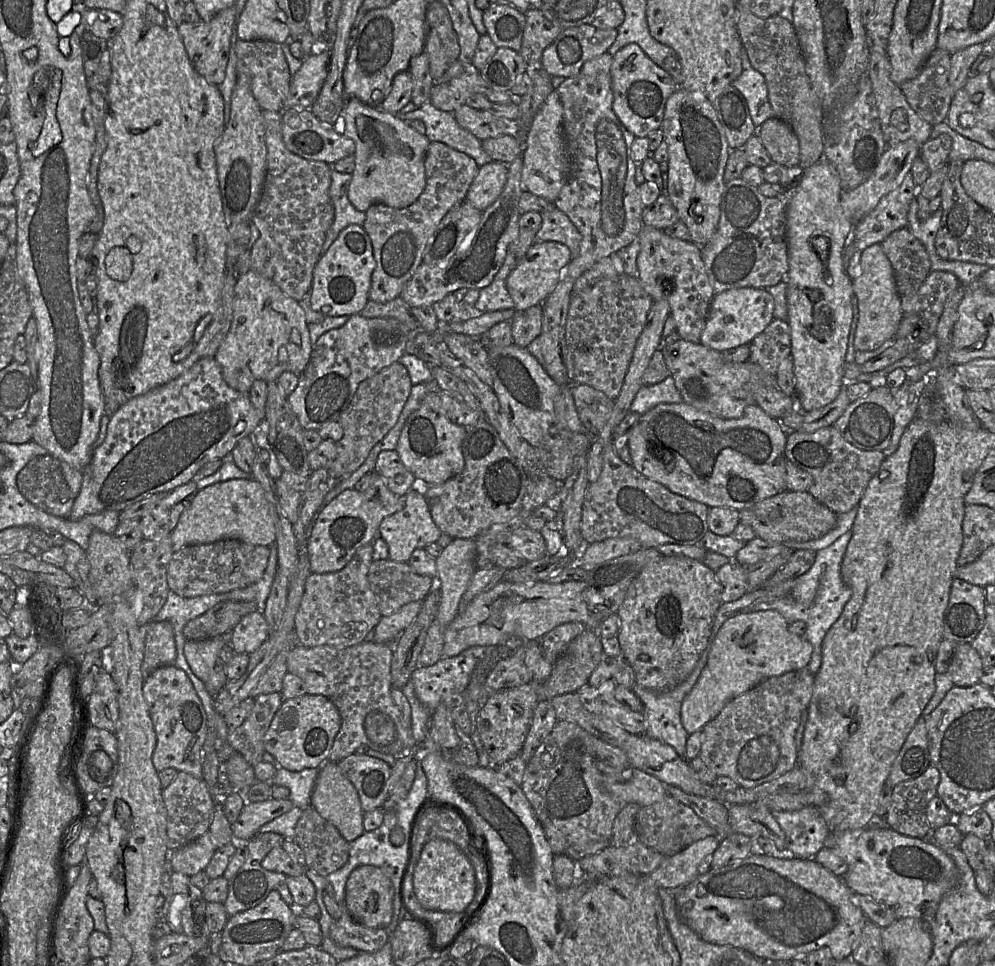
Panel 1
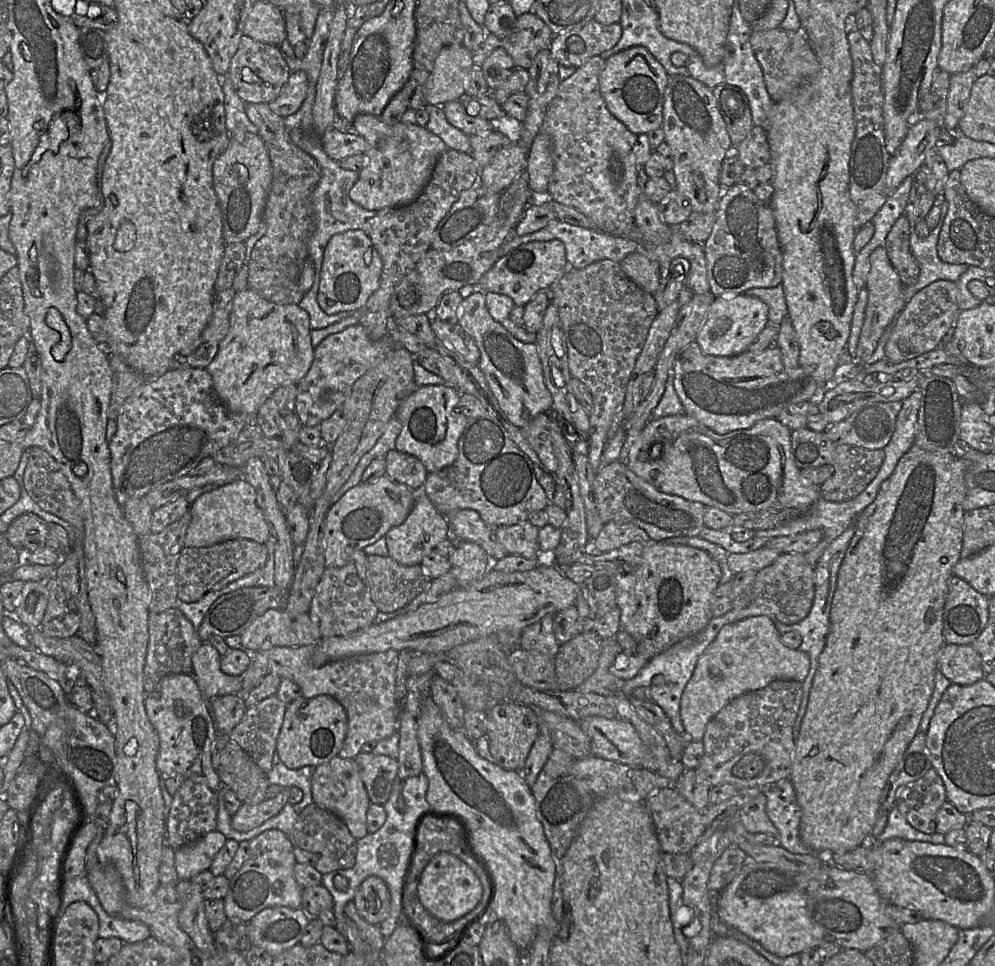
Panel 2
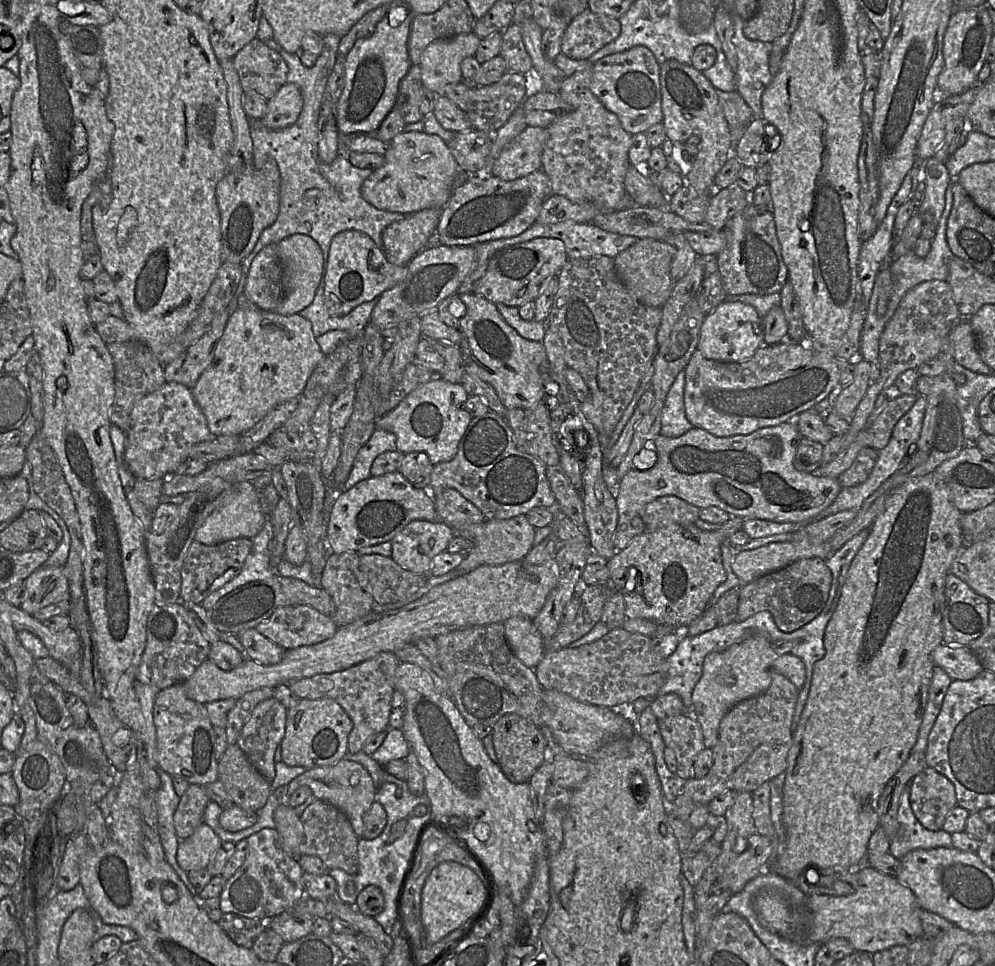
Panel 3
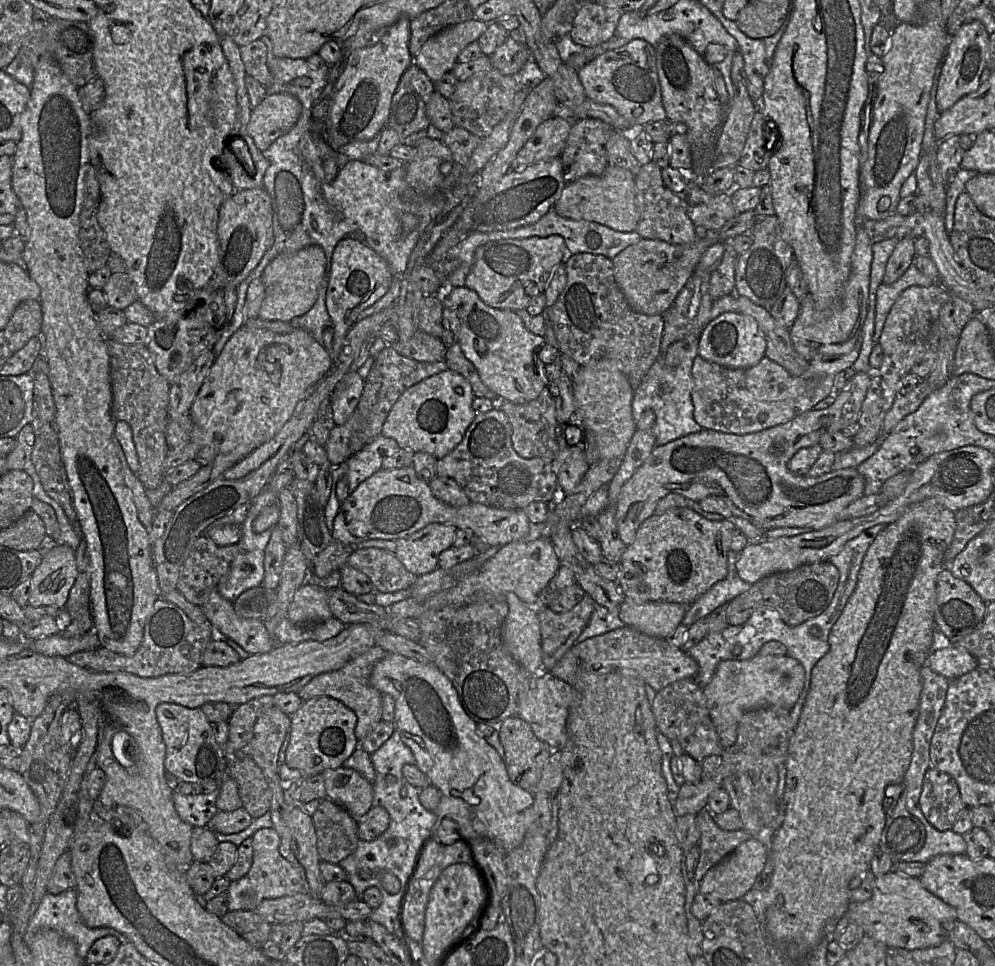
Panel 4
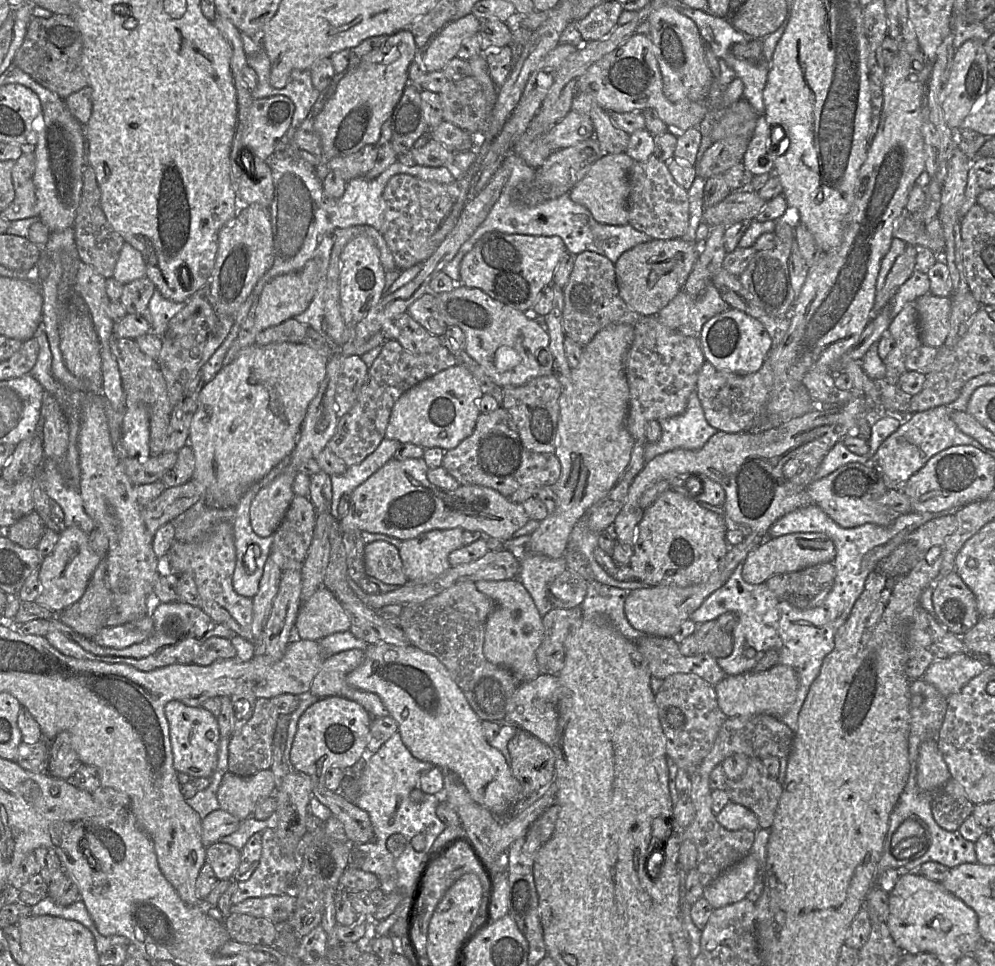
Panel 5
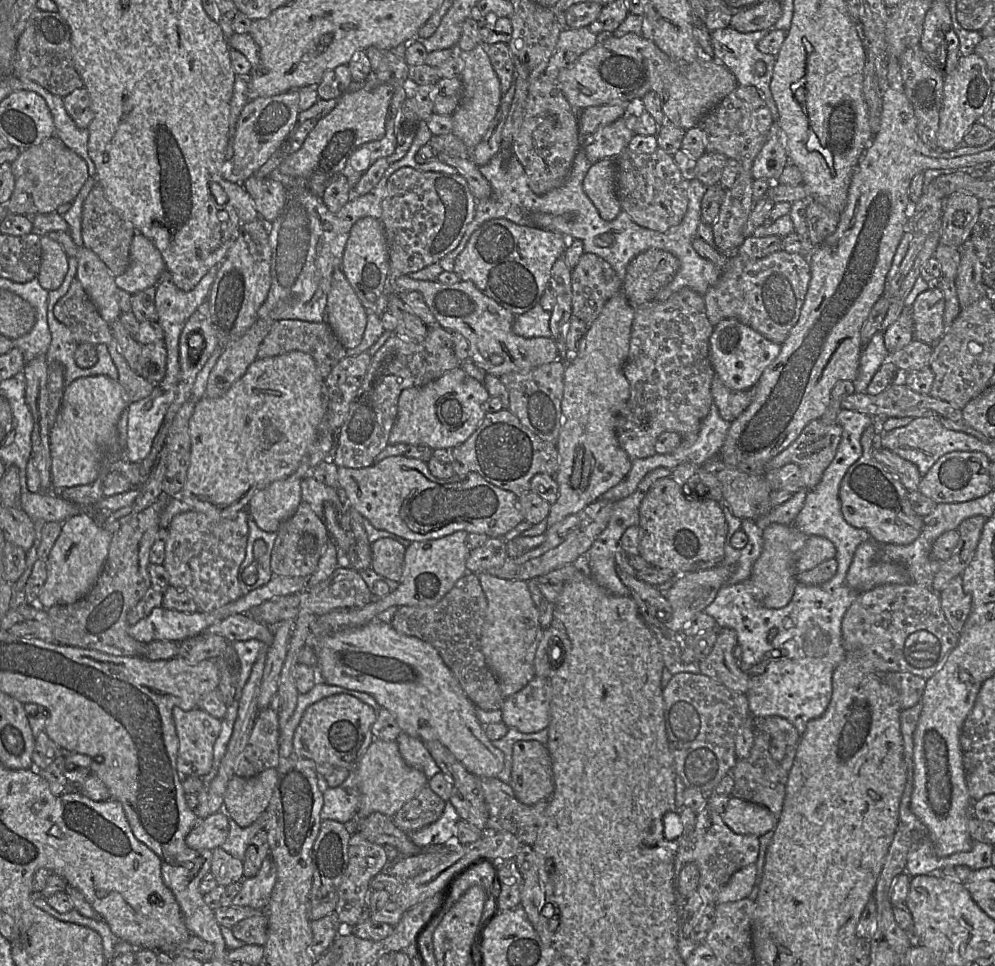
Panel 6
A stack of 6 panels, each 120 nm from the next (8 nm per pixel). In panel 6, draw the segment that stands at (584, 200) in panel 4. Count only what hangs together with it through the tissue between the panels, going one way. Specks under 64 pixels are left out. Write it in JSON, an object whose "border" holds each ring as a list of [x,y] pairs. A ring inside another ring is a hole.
{"border":[[[605,158],[592,164],[586,173],[582,187],[605,221],[614,220],[621,206],[615,191],[615,158]]]}

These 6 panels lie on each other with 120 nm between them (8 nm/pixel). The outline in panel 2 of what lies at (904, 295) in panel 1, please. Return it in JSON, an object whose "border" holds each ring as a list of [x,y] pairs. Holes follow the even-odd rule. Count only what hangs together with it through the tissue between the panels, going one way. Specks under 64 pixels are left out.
{"border":[[[901,215],[893,225],[884,248],[903,287],[914,285],[918,280],[920,268],[910,249],[910,223],[905,215]]]}

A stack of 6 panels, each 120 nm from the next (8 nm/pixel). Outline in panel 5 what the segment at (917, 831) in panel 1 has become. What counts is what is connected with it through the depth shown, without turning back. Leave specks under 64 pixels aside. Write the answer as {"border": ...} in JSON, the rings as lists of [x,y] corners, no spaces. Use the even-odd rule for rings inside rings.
{"border":[[[953,779],[931,794],[930,800],[934,820],[947,831],[957,831],[975,806],[962,786]]]}

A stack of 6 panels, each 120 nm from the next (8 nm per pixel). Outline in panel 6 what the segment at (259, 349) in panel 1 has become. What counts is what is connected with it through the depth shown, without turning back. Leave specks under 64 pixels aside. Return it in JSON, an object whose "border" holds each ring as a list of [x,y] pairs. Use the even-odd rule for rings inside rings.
{"border":[[[292,351],[275,357],[257,358],[247,369],[246,373],[236,381],[232,387],[220,398],[203,397],[197,400],[195,409],[189,422],[191,437],[191,462],[187,472],[185,485],[181,491],[181,499],[192,506],[192,510],[207,515],[212,520],[231,518],[241,510],[247,510],[253,495],[267,487],[274,481],[284,479],[293,474],[299,467],[303,458],[316,440],[317,427],[326,418],[327,413],[327,387],[318,373],[313,358],[301,351]]]}

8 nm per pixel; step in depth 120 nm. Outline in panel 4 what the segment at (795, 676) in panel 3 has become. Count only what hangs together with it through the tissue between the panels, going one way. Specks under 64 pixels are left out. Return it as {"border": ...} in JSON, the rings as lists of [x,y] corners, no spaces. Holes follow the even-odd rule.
{"border":[[[756,654],[747,660],[725,660],[718,664],[712,680],[703,687],[709,718],[713,722],[721,746],[727,749],[735,744],[738,724],[749,711],[773,707],[790,711],[797,702],[805,682],[801,663],[788,656]]]}

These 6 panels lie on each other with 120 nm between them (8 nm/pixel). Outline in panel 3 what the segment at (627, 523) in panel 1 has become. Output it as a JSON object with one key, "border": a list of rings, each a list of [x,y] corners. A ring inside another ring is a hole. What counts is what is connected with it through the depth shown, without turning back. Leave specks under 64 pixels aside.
{"border":[[[661,496],[645,507],[646,530],[655,530],[670,524],[694,524],[700,518],[700,508],[674,496]]]}

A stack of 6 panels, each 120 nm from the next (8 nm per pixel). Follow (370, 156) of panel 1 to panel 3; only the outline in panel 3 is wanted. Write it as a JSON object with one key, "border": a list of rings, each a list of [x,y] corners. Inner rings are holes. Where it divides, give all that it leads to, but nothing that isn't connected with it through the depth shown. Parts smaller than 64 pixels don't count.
{"border":[[[410,131],[397,134],[383,155],[384,164],[361,186],[362,197],[380,210],[413,213],[427,208],[443,209],[455,189],[459,166],[448,144],[437,134]]]}

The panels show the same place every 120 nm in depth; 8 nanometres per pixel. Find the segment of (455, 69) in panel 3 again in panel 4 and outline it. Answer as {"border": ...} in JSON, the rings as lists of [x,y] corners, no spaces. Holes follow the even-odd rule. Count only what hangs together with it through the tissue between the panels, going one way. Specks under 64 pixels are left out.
{"border":[[[473,17],[445,28],[424,43],[414,57],[414,63],[433,82],[440,80],[445,73],[452,71],[460,52],[477,41],[488,24]]]}

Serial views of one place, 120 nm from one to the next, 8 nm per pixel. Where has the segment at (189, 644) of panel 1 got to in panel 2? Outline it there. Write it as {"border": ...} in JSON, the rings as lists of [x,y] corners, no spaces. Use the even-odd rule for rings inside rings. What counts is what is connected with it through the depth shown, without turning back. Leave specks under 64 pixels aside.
{"border":[[[202,643],[192,655],[193,677],[207,699],[239,693],[242,689],[242,674],[231,676],[220,669],[221,656],[209,643]]]}

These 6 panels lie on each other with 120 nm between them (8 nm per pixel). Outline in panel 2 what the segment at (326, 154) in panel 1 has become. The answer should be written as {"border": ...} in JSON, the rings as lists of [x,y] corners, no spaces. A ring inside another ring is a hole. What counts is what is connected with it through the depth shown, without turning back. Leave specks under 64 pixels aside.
{"border":[[[331,127],[319,136],[319,140],[325,153],[337,162],[368,150],[368,142],[353,130]]]}

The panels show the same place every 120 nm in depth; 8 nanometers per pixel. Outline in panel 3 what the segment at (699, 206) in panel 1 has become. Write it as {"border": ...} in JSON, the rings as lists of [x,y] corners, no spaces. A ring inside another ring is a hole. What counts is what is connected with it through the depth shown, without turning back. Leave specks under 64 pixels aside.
{"border":[[[670,59],[660,64],[662,124],[667,139],[678,145],[686,160],[681,175],[700,194],[714,192],[714,178],[732,154],[732,133],[719,103],[717,90],[691,64]]]}

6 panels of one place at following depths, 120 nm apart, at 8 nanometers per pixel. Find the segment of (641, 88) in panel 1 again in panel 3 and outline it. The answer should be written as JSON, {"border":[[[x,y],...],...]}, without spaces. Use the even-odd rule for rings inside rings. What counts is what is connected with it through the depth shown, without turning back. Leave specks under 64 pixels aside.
{"border":[[[637,45],[593,63],[590,90],[606,109],[617,115],[623,129],[631,135],[645,133],[663,120],[660,64],[645,46]]]}

